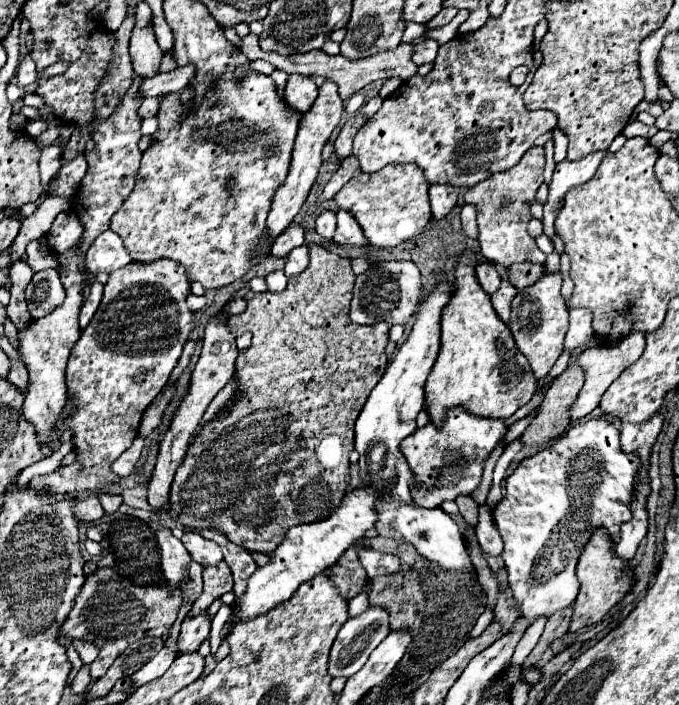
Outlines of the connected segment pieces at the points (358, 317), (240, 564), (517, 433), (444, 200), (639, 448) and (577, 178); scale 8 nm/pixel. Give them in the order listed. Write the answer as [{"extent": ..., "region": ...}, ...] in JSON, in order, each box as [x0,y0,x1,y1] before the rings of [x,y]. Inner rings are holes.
[{"extent":[349,261,421,325],"region":[[[385,261],[371,265],[363,275],[355,281],[353,301],[349,317],[353,323],[359,325],[373,325],[385,321],[389,325],[405,325],[411,315],[417,311],[421,301],[421,275],[415,263],[411,261]]]},{"extent":[195,529,257,597],"region":[[[195,529],[201,537],[205,539],[211,539],[215,541],[221,551],[223,551],[223,561],[229,565],[231,573],[233,573],[233,593],[237,597],[241,597],[241,593],[245,593],[245,585],[247,585],[247,579],[253,575],[253,571],[257,569],[255,561],[251,559],[251,553],[241,549],[239,545],[231,543],[229,539],[225,539],[221,533],[217,533],[215,529]]]},{"extent":[505,413,533,443],"region":[[[533,413],[527,415],[525,419],[517,421],[517,423],[507,431],[507,435],[505,435],[505,443],[511,443],[511,441],[515,441],[517,437],[521,437],[521,435],[523,435],[523,429],[527,429],[527,425],[531,423],[531,419],[533,419]]]},{"extent":[429,185,461,219],"region":[[[431,185],[429,197],[431,197],[431,209],[433,219],[443,219],[451,213],[451,209],[457,205],[457,199],[461,195],[461,189],[453,185]]]},{"extent":[621,413,663,471],"region":[[[657,413],[657,417],[653,417],[653,421],[645,421],[645,425],[623,425],[621,427],[621,451],[637,453],[643,471],[649,471],[651,447],[661,431],[661,425],[663,425],[663,415]]]},{"extent":[543,153,603,239],"region":[[[589,153],[585,159],[575,161],[575,163],[567,161],[567,159],[557,163],[555,173],[553,173],[553,181],[549,185],[549,201],[545,205],[545,217],[543,217],[543,229],[551,239],[555,235],[553,223],[555,223],[555,217],[559,215],[565,193],[571,187],[589,181],[595,175],[601,159],[603,159],[603,153]]]}]

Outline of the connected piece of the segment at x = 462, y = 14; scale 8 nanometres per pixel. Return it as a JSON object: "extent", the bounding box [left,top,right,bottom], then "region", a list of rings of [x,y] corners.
{"extent":[427,9,470,45],"region":[[[461,9],[461,11],[457,13],[457,17],[455,17],[451,23],[447,23],[447,25],[443,25],[443,27],[437,27],[437,29],[429,29],[429,31],[427,31],[427,37],[439,41],[441,45],[447,43],[447,41],[451,41],[451,39],[457,35],[459,25],[461,25],[469,15],[470,11],[468,9]]]}

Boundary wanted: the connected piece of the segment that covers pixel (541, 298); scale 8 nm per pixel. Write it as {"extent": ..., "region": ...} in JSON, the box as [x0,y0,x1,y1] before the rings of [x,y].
{"extent":[509,273,569,379],"region":[[[545,273],[543,281],[539,281],[531,289],[519,291],[519,295],[513,299],[509,329],[517,341],[519,351],[529,359],[531,369],[537,379],[549,373],[549,369],[555,365],[557,357],[563,351],[563,341],[565,341],[567,327],[569,327],[569,319],[567,319],[567,305],[559,293],[561,283],[563,283],[561,273]]]}

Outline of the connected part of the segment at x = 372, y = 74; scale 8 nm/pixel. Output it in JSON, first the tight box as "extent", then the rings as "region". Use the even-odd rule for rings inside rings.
{"extent":[237,33,417,101],"region":[[[249,33],[247,37],[241,37],[241,43],[237,45],[237,49],[249,59],[249,61],[257,61],[263,59],[271,65],[275,65],[277,69],[285,71],[285,73],[299,73],[299,75],[309,75],[309,77],[325,77],[331,79],[339,85],[339,97],[343,101],[347,101],[353,93],[361,91],[365,85],[377,81],[377,79],[389,79],[389,77],[401,77],[403,81],[417,75],[417,65],[411,61],[411,53],[413,53],[413,45],[401,43],[397,49],[389,51],[389,53],[377,53],[373,57],[365,57],[359,61],[351,61],[347,57],[341,55],[327,55],[323,51],[309,51],[309,53],[297,53],[297,55],[279,55],[279,53],[271,53],[271,51],[261,51],[259,47],[259,39],[257,35]]]}

